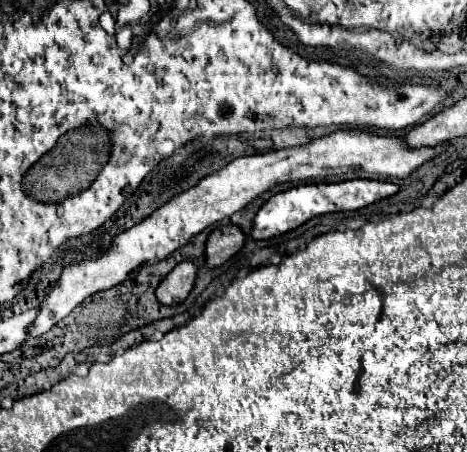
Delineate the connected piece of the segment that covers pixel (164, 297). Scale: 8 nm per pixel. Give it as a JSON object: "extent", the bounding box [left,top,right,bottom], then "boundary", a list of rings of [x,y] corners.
{"extent":[155,261,195,305],"boundary":[[[183,261],[155,289],[157,301],[161,305],[177,305],[185,301],[193,283],[195,283],[195,265],[191,261]]]}

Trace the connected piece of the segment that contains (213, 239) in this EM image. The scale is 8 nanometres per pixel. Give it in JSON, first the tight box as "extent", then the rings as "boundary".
{"extent":[205,225,245,267],"boundary":[[[223,225],[211,231],[205,245],[205,263],[207,267],[219,267],[231,259],[245,243],[245,235],[237,225]]]}

